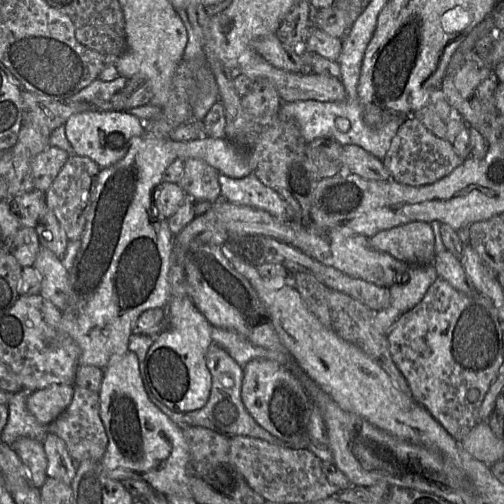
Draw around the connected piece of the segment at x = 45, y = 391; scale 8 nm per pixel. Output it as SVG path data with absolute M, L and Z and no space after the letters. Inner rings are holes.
M56 384L37 390L28 396L27 409L40 423L48 425L70 405L74 394L73 386Z

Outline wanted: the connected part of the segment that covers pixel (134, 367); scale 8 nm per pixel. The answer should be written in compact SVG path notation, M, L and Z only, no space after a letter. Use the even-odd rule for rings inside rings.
M128 350L104 369L99 401L100 418L108 437L107 449L101 460L106 475L118 481L145 481L166 497L176 495L193 498L188 473L190 452L183 429L148 398L139 360L134 352Z

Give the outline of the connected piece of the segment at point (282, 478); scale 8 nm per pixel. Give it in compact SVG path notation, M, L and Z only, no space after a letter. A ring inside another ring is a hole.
M235 435L228 436L229 455L248 485L266 501L306 503L336 497L340 489L331 484L322 470L322 460L310 450L284 448L265 440Z

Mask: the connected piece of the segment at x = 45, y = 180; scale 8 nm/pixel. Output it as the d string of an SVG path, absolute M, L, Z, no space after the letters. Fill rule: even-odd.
M54 146L38 154L31 163L34 188L46 192L69 157L68 152Z

